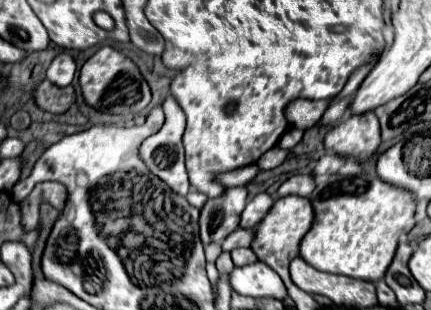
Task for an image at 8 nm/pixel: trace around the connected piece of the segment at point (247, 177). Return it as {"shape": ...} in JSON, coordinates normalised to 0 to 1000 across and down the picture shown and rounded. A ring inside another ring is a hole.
{"shape":[[[585,529],[585,535],[571,535],[571,542],[557,542],[557,548],[538,548],[538,555],[520,555],[506,568],[506,587],[510,600],[520,606],[534,606],[534,600],[571,600],[594,561],[599,561],[599,535]]]}

